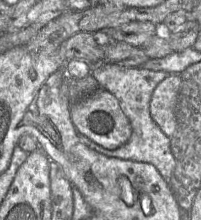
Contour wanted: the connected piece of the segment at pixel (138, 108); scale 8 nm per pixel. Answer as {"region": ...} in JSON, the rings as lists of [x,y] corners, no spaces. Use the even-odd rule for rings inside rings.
{"region":[[[106,61],[89,64],[95,66],[91,70],[91,75],[97,80],[99,86],[111,92],[119,101],[124,114],[130,121],[132,134],[125,144],[116,149],[106,149],[94,141],[93,145],[88,144],[88,141],[85,141],[84,144],[108,157],[151,163],[157,168],[164,180],[170,184],[177,160],[171,151],[170,137],[160,129],[150,114],[152,93],[155,87],[169,73],[161,70],[154,71],[144,67],[124,67]]]}

